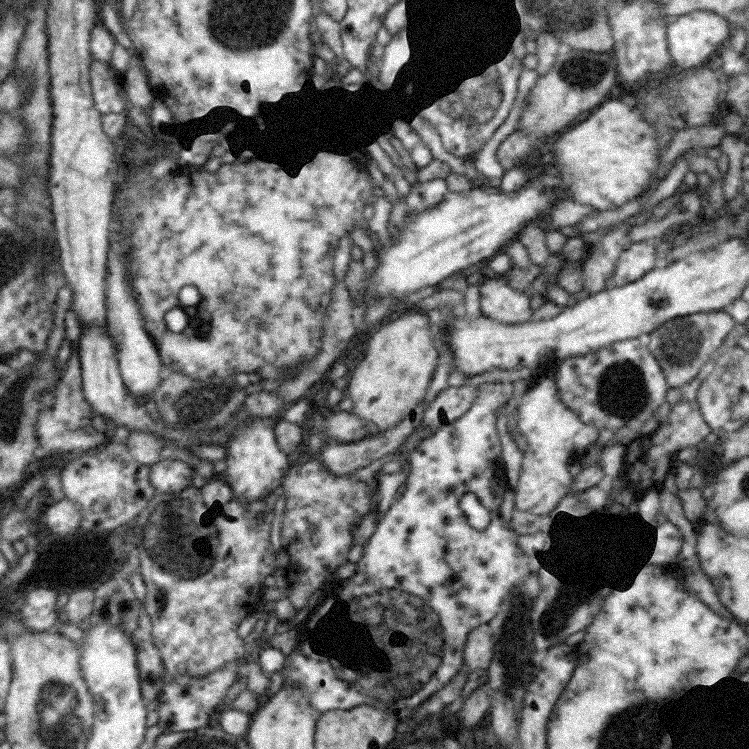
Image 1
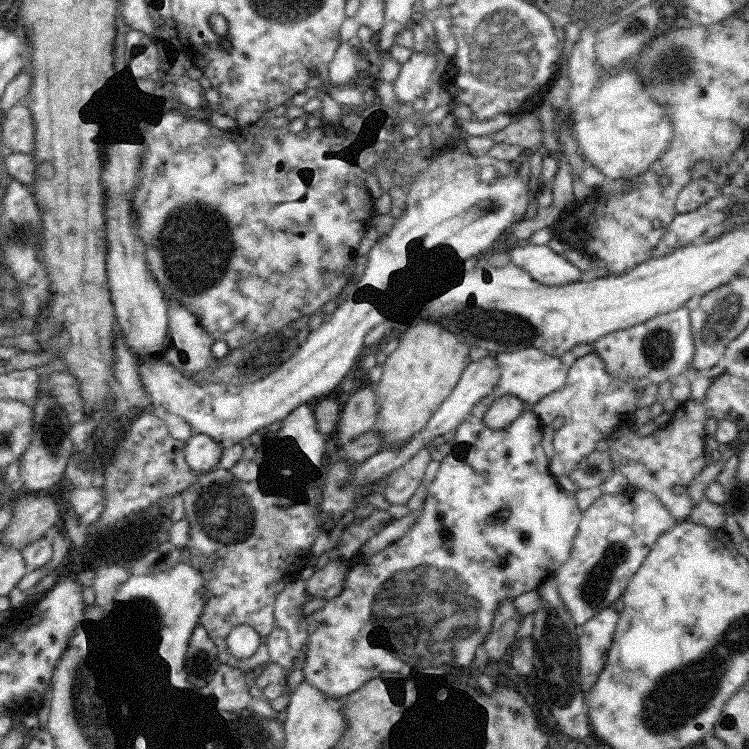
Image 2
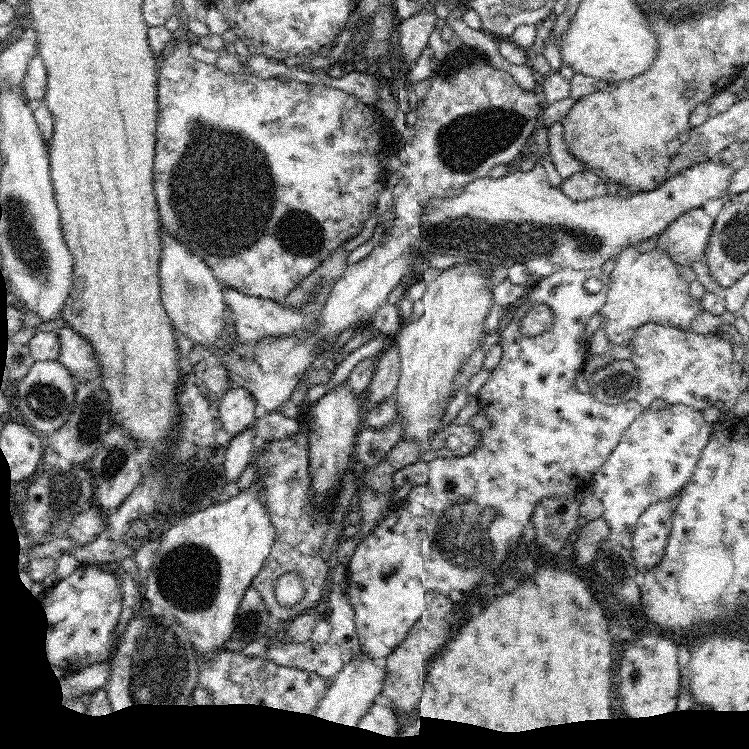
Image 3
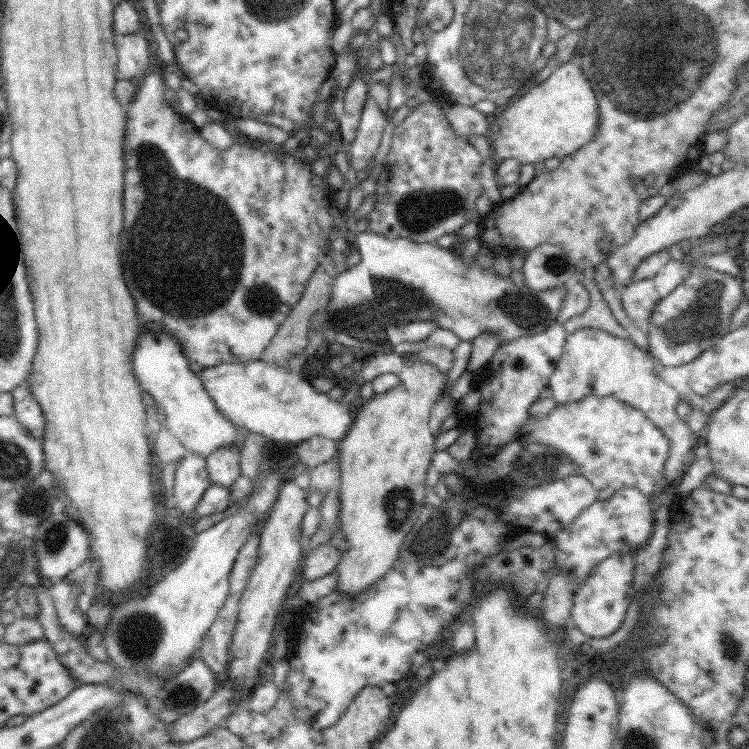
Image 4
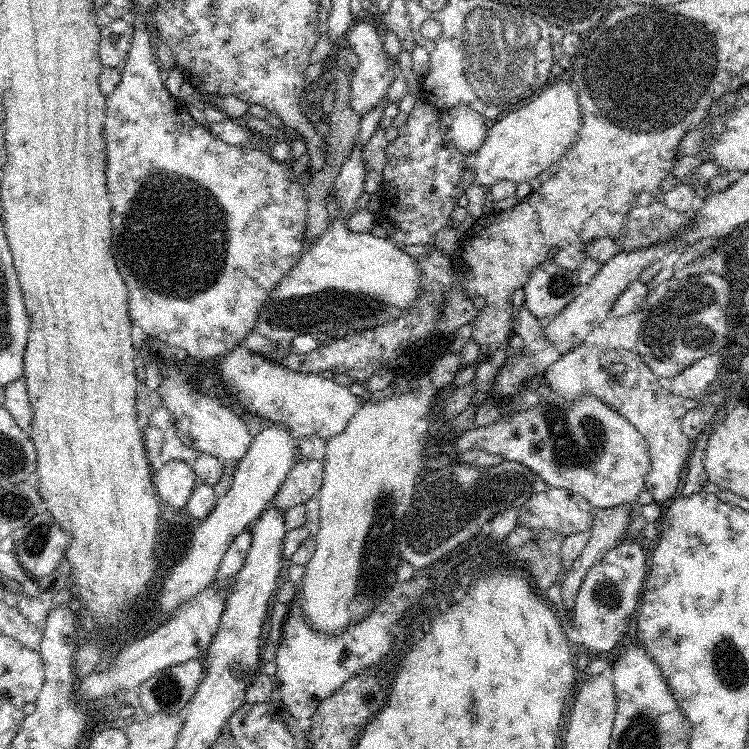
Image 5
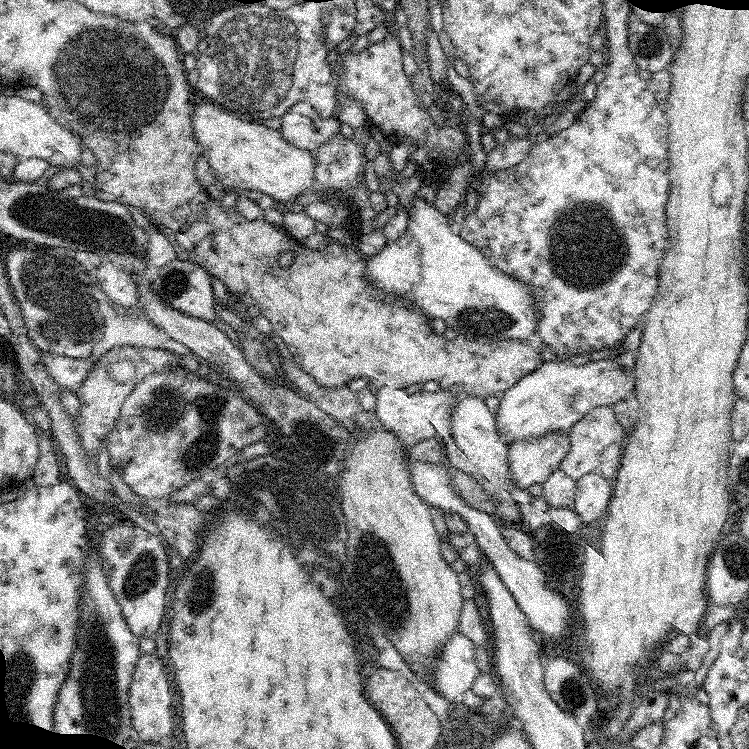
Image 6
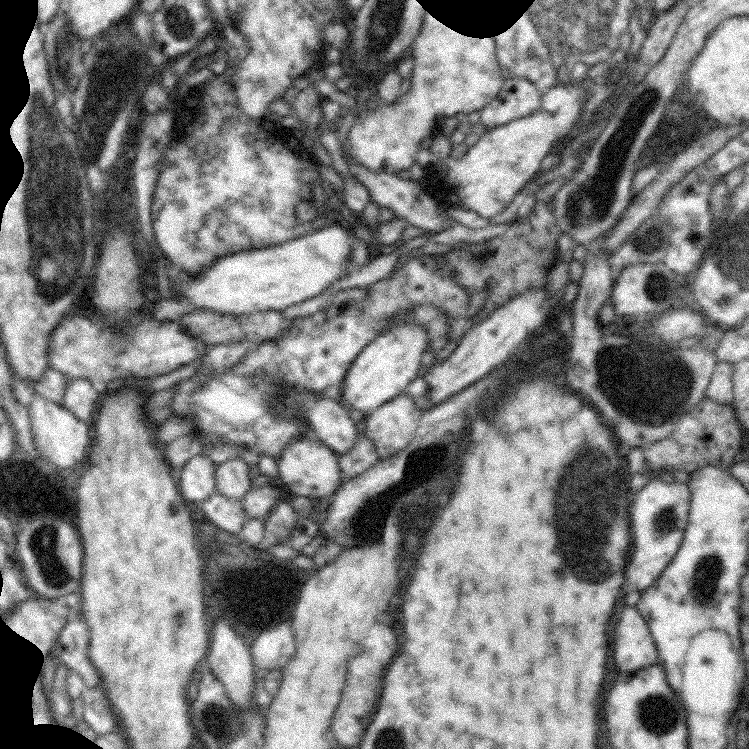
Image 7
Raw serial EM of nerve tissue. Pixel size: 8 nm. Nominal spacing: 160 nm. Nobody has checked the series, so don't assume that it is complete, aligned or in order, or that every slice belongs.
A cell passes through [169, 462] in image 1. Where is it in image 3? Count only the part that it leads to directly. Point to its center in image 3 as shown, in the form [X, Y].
[238, 407]

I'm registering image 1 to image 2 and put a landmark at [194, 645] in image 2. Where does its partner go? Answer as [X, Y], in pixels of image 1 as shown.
[152, 674]

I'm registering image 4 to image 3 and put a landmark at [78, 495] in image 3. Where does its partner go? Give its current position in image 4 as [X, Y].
[33, 550]

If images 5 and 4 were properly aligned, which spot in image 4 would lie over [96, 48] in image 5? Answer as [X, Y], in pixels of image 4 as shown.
[99, 61]

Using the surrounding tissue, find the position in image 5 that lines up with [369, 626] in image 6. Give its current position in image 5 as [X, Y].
[369, 633]

